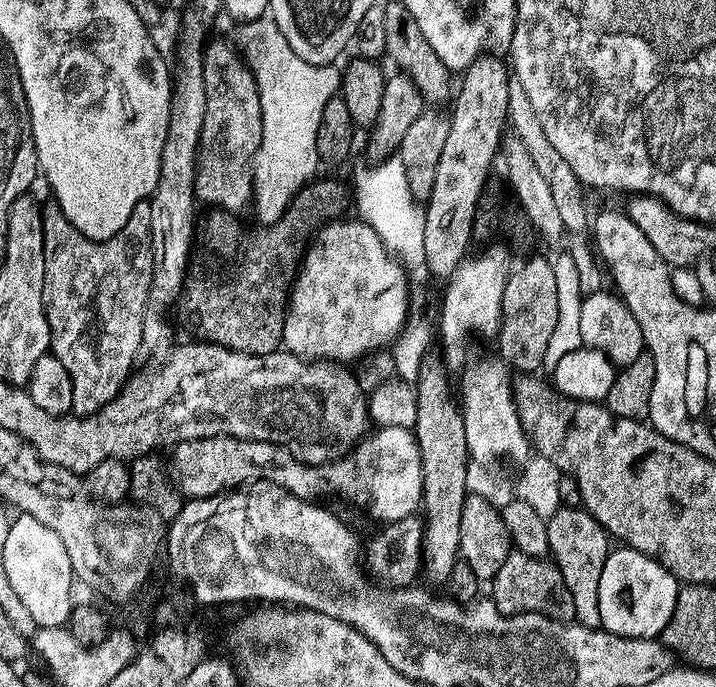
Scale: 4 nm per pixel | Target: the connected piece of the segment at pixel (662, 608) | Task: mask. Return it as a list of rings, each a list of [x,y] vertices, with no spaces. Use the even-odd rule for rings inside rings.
[[[627,546],[609,551],[602,578],[598,582],[598,614],[600,628],[626,638],[650,640],[659,637],[660,631],[674,614],[678,581],[657,560]]]

